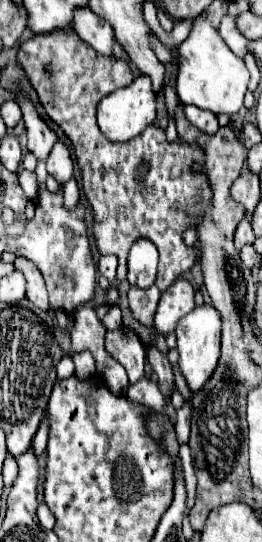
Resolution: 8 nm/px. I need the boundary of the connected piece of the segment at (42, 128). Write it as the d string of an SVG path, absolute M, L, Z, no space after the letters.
M20 94L20 108L24 114L26 124L26 136L28 136L28 150L36 156L36 160L46 160L48 152L56 144L56 134L46 126L46 122L36 114L34 104Z

